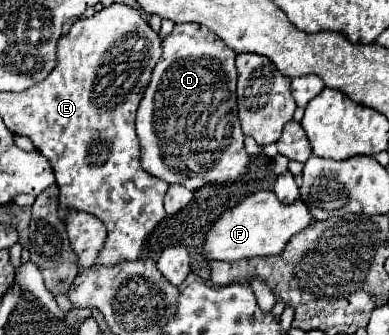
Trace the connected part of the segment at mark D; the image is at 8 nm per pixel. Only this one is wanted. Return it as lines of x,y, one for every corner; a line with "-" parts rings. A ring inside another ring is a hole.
195,22
175,24
173,32
163,40
163,54
137,110
143,168
169,184
183,184
189,190
209,182
235,182
249,162
237,118
235,86
235,52
207,26
-
179,144
187,144
189,150
179,150

